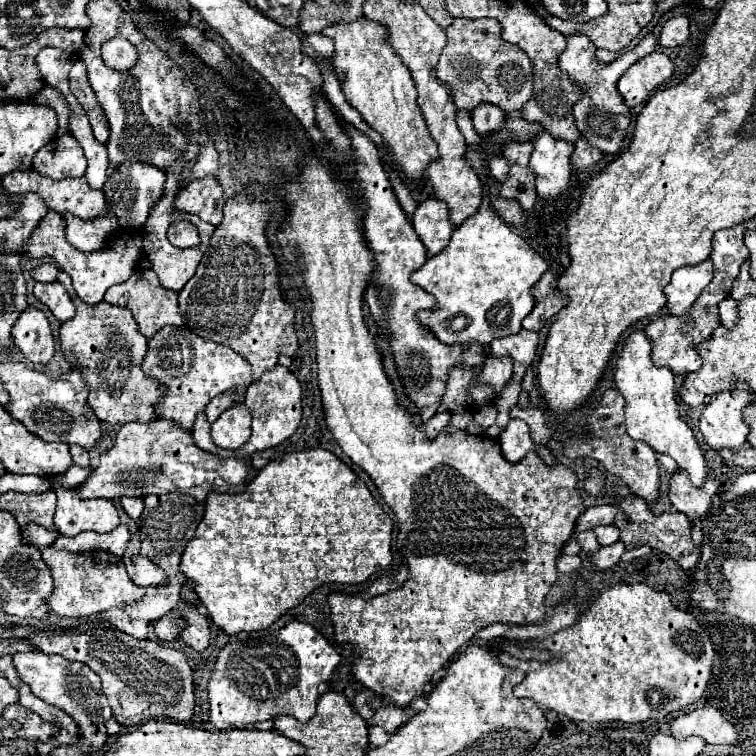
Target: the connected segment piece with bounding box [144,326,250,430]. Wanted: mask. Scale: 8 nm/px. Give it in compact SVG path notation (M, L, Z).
M164 326L148 340L144 372L154 374L154 378L160 378L168 388L164 402L160 402L160 418L174 420L186 430L192 430L196 414L202 412L214 396L226 390L246 390L250 378L250 366L230 346L204 340L188 328L176 326Z

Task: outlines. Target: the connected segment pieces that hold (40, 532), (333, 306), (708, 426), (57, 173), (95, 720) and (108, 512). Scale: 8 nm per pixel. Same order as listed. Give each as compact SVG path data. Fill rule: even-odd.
M36 524L26 526L26 530L22 534L24 534L24 540L32 542L32 546L36 546L36 548L48 548L56 540L54 532L46 530L42 526L36 526Z
M312 158L302 168L300 180L304 182L290 180L284 186L282 198L288 204L288 216L276 238L284 256L298 256L296 264L312 296L318 384L326 422L344 454L372 478L380 496L396 514L398 548L410 568L410 578L404 586L370 600L340 592L330 594L332 624L338 642L360 648L354 664L356 680L376 694L388 696L394 704L408 706L424 694L424 686L432 680L432 674L444 668L484 626L494 622L536 624L544 620L544 596L558 578L556 558L586 508L578 494L576 474L562 462L548 466L536 452L528 452L520 462L510 466L502 456L498 440L468 432L440 432L438 438L428 440L424 430L412 424L408 410L396 402L394 388L382 366L382 356L374 344L376 340L362 316L362 294L374 266L372 252L360 228L364 206L350 198L352 190L344 182L336 182L336 174L320 158Z
M746 382L712 394L700 416L700 432L710 448L738 450L746 442L748 424L742 420L742 408L750 404L750 396L752 390Z
M64 134L54 138L52 142L48 142L48 146L36 152L36 158L32 160L32 168L54 180L76 178L76 176L84 176L86 158L76 138Z
M26 652L16 654L14 668L18 672L18 678L30 686L32 694L40 700L48 700L48 704L58 706L66 714L70 714L78 726L80 726L80 742L74 746L58 746L58 748L92 748L92 752L98 752L108 740L106 734L106 720L112 716L108 700L104 698L100 690L100 678L84 664L80 662L68 662L66 658L44 654L44 652Z
M52 482L52 490L58 496L54 524L64 536L78 536L84 530L112 532L118 524L118 510L112 500L82 500L74 488L64 488L60 482Z

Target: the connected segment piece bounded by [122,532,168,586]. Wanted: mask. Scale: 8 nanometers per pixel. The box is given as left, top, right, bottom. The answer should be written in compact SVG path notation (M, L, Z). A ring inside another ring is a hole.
M140 532L132 534L122 556L128 576L138 586L166 586L168 578L162 568L158 568L150 558L140 554Z

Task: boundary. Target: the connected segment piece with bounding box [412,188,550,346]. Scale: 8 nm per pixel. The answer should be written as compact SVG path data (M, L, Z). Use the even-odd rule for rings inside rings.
M482 188L478 212L454 230L450 246L428 258L426 264L412 274L412 282L438 302L438 308L422 312L420 320L428 324L432 334L444 344L468 346L470 342L478 342L488 346L496 338L518 334L522 330L522 320L536 304L532 286L548 268L550 264L498 218L490 206L488 190ZM458 316L466 318L466 328L454 332L450 330L450 322Z

